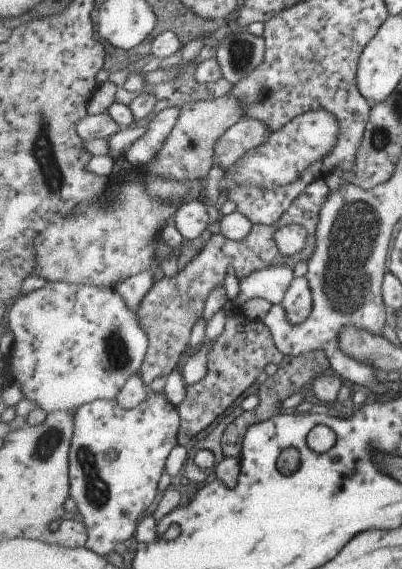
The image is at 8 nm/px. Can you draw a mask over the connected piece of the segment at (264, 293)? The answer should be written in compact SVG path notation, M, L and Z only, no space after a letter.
M273 266L252 273L239 282L240 293L235 306L237 308L254 297L264 298L272 305L281 305L293 280L293 268L289 266Z

